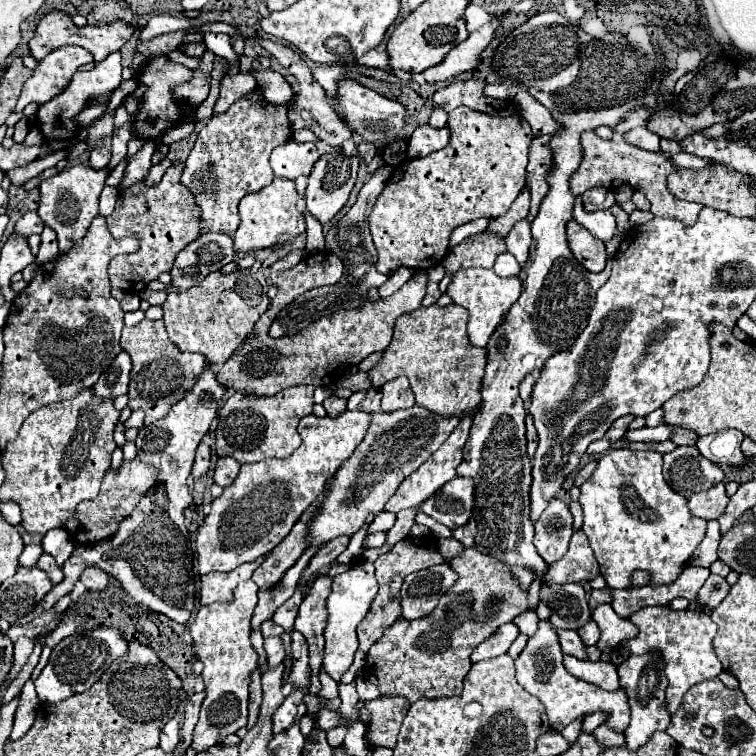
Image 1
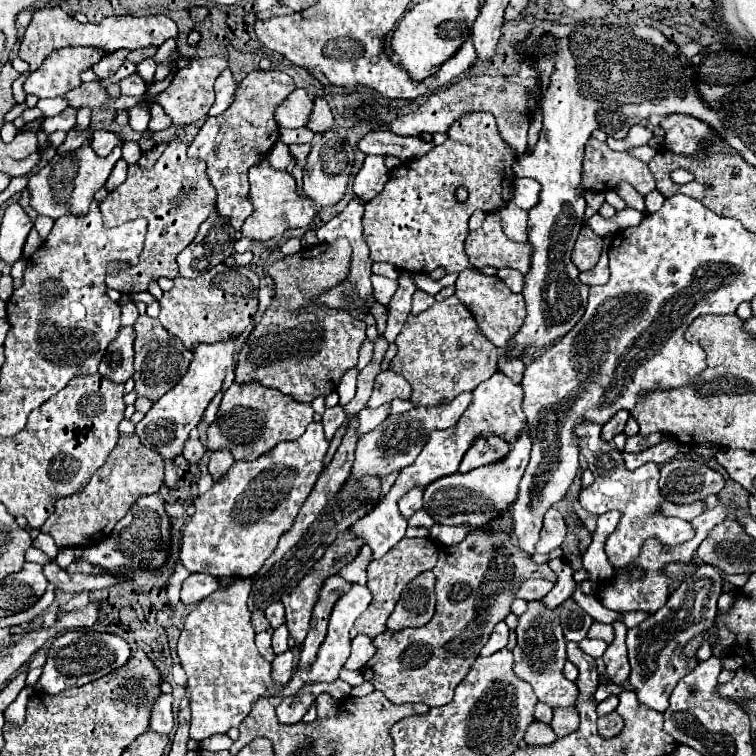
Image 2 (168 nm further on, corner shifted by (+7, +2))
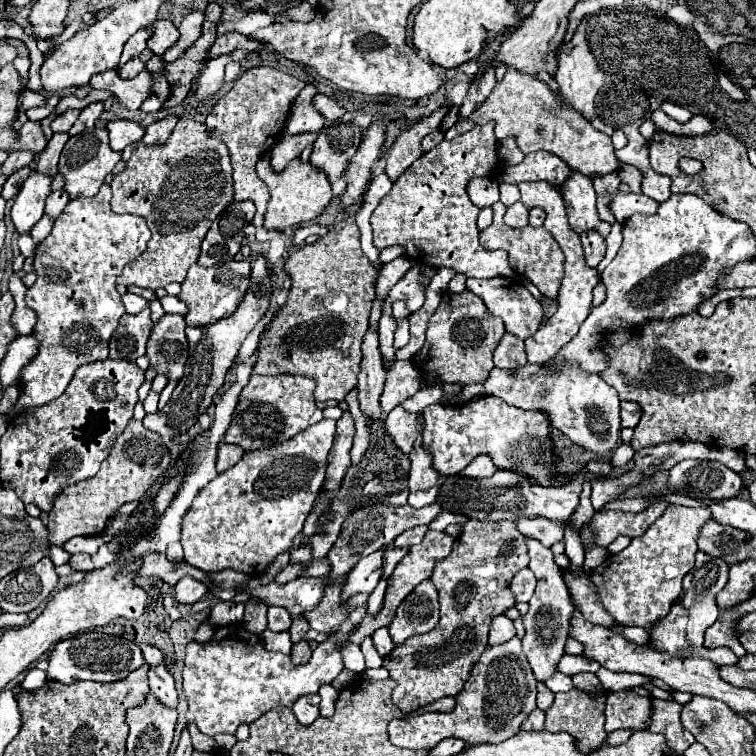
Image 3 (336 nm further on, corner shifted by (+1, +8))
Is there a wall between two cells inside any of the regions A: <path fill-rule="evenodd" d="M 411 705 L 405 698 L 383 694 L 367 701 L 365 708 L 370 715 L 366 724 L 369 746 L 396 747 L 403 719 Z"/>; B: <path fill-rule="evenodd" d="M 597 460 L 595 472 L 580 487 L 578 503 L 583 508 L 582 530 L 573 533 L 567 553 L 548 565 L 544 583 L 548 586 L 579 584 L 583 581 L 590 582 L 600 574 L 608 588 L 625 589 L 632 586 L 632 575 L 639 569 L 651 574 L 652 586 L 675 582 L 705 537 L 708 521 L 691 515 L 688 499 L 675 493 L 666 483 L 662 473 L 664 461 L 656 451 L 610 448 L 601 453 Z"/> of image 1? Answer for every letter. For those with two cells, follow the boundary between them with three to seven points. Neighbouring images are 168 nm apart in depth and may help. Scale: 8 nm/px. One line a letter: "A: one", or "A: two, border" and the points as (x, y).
A: one
B: two, border (582, 530), (588, 540), (600, 573)

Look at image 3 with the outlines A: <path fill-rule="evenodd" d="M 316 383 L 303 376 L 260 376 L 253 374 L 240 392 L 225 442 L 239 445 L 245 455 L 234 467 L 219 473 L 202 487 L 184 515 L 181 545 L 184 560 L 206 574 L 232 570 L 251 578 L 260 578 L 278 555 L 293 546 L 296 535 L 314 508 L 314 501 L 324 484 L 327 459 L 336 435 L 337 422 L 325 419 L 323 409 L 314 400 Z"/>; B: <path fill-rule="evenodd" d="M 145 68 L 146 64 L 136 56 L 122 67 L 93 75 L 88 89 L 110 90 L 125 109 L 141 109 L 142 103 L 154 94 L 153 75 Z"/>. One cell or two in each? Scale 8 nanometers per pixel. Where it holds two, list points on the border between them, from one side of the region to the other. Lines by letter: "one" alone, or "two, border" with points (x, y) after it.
A: two, border (324, 418), (283, 442), (245, 452)
B: two, border (115, 69), (122, 78), (127, 79), (134, 78), (144, 70)

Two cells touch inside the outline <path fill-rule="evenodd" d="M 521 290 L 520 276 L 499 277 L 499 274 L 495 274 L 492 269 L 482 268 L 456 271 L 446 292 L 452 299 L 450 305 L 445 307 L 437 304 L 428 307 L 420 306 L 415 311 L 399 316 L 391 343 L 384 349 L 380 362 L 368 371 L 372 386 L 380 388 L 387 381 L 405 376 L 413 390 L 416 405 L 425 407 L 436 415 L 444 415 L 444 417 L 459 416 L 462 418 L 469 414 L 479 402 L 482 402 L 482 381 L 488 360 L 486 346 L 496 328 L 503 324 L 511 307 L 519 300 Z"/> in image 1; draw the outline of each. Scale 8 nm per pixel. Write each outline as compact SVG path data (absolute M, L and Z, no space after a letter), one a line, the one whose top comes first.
M468 268L453 274L446 294L451 296L452 303L465 307L470 314L467 332L471 343L475 347L486 348L496 328L503 324L511 307L519 300L521 290L520 276L504 278L499 277L492 269Z
M450 303L445 307L437 304L428 307L420 306L415 311L399 316L391 343L384 349L380 362L368 371L372 386L380 388L387 381L405 376L413 390L416 405L425 407L436 415L444 415L444 417L459 416L462 418L469 414L479 402L482 402L481 389L488 352L487 348L475 347L469 340L468 319L470 319L470 314L467 309L457 303Z

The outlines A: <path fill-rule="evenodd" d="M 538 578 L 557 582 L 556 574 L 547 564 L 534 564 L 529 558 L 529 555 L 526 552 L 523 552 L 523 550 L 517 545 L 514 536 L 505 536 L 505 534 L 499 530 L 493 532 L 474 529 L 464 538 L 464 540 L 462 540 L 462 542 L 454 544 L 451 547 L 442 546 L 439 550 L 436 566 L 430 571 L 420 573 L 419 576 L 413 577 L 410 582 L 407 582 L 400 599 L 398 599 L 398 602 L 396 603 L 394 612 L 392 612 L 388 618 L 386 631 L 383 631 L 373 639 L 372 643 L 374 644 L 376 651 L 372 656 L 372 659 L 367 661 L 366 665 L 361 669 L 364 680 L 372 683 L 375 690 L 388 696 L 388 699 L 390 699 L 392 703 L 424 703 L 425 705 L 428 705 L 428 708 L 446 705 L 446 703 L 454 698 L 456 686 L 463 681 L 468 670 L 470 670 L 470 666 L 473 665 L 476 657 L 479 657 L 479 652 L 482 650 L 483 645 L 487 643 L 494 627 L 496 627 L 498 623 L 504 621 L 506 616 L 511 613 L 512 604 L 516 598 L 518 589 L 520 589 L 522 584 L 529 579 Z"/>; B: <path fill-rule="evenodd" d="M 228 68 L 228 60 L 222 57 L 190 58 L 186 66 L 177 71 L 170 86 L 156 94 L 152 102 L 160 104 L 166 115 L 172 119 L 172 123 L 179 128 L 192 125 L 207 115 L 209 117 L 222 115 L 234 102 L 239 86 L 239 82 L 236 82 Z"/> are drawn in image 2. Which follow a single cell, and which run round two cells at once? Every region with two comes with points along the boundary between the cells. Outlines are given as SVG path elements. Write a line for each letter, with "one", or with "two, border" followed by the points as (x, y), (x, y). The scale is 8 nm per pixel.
A: two, border (431, 570), (435, 580), (431, 617), (417, 626), (397, 630), (386, 628)
B: two, border (227, 71), (223, 71), (214, 80), (214, 100), (209, 107), (208, 114)

